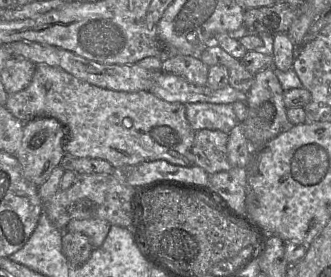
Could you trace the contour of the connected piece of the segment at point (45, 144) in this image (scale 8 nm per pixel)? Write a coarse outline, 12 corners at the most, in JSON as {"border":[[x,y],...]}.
{"border":[[24,122],[16,157],[39,187],[60,165],[66,128]]}

